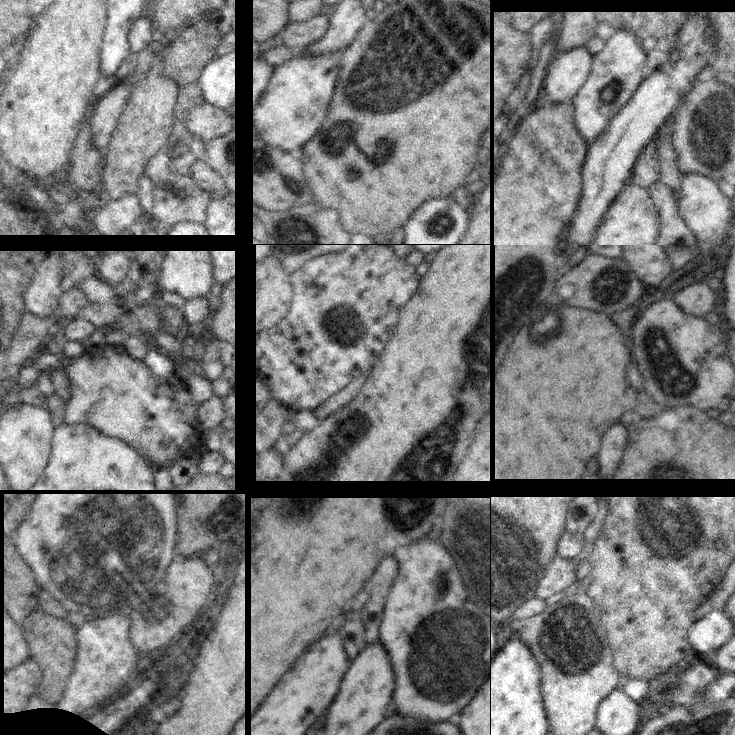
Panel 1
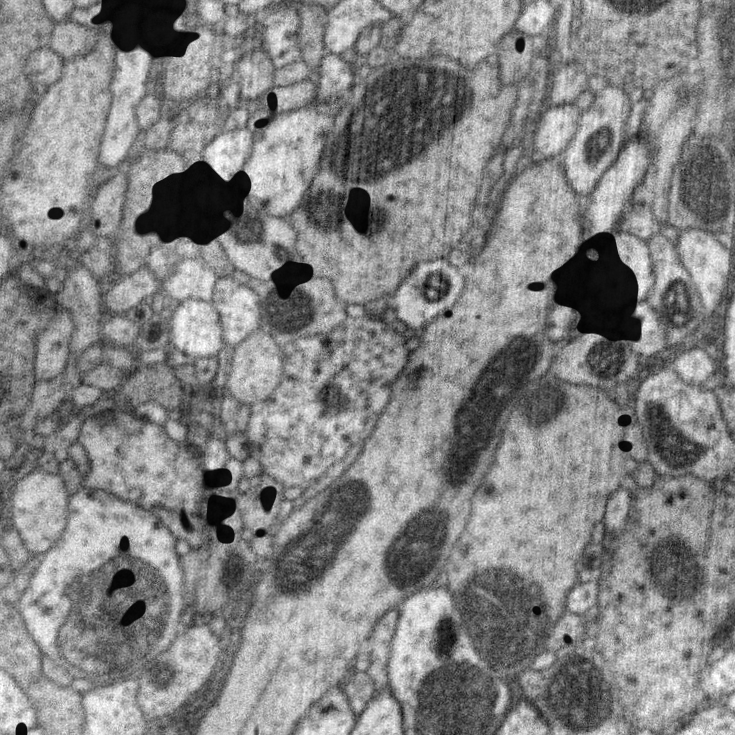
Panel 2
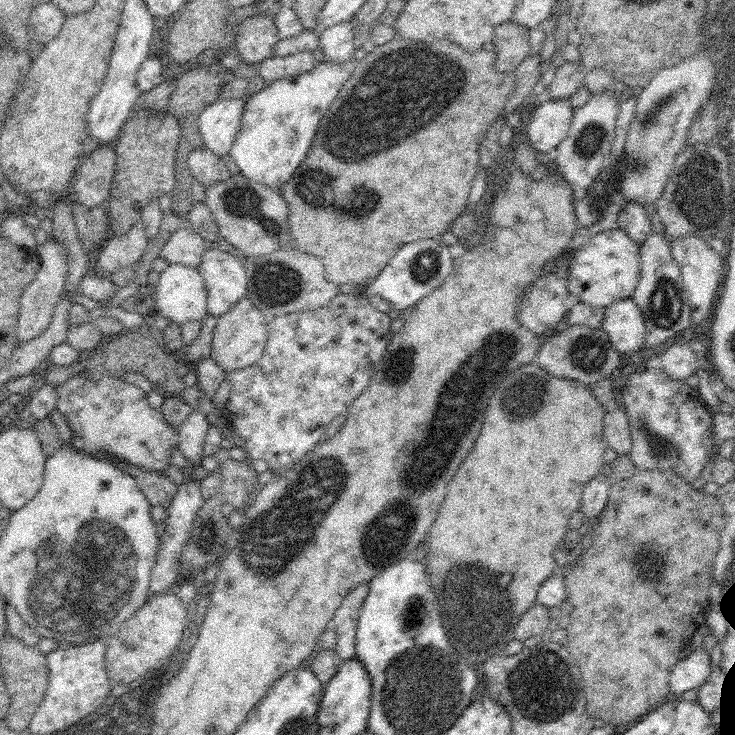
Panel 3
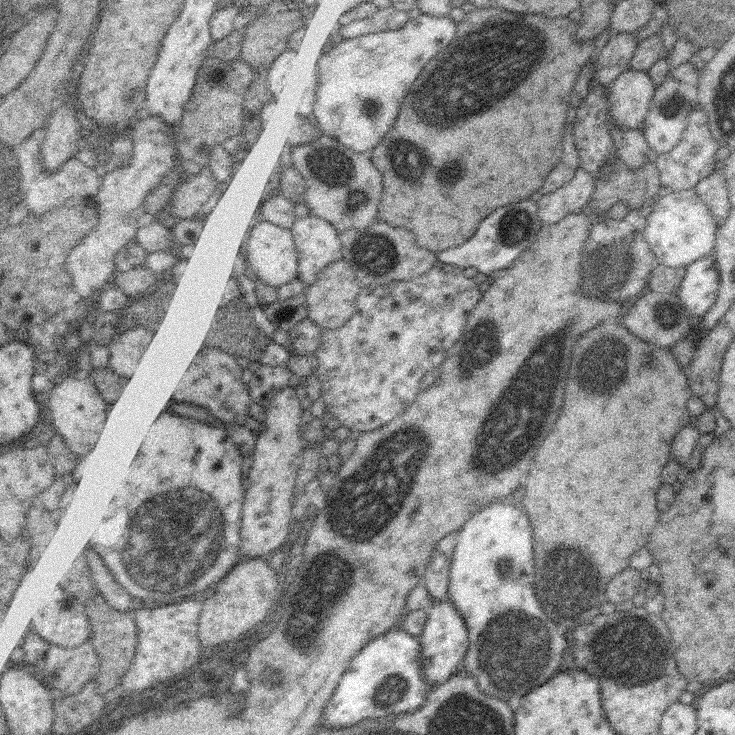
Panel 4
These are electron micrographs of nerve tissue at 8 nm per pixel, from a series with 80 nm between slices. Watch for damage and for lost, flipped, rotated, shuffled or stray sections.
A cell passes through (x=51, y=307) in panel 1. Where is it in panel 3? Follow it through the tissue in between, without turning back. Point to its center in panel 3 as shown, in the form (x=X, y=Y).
(x=37, y=306)

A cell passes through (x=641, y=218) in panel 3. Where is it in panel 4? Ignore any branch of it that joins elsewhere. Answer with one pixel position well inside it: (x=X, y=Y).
(x=712, y=191)

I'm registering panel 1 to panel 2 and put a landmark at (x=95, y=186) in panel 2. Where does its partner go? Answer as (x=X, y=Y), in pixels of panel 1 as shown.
(x=87, y=102)

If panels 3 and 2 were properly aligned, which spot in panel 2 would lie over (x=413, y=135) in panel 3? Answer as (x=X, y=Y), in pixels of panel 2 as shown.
(x=417, y=153)

